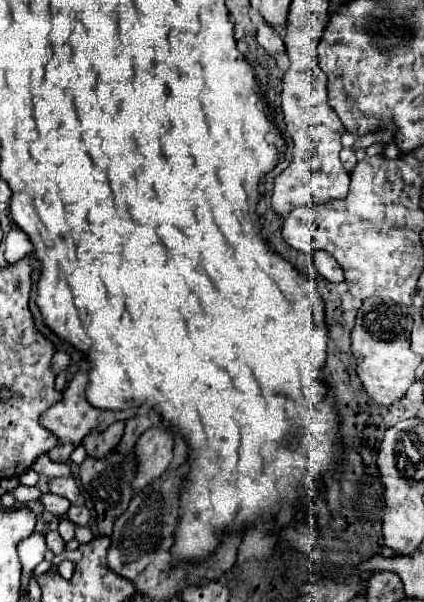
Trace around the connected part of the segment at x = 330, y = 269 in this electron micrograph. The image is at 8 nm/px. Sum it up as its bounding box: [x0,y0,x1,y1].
[313,250,343,282]

